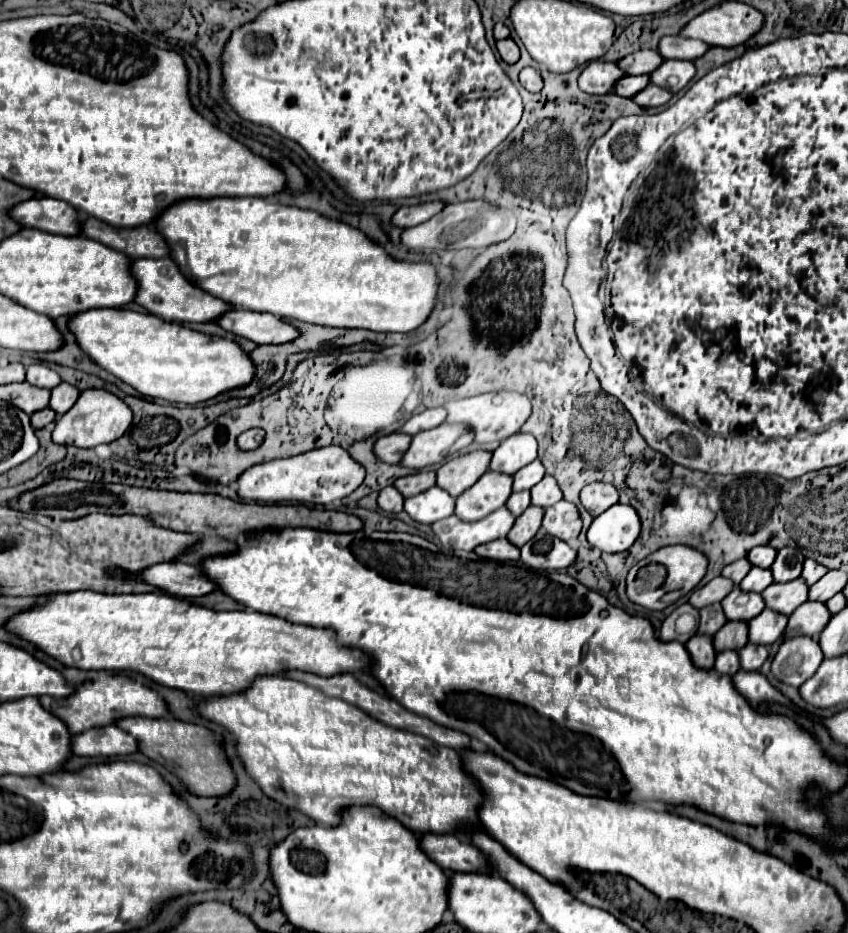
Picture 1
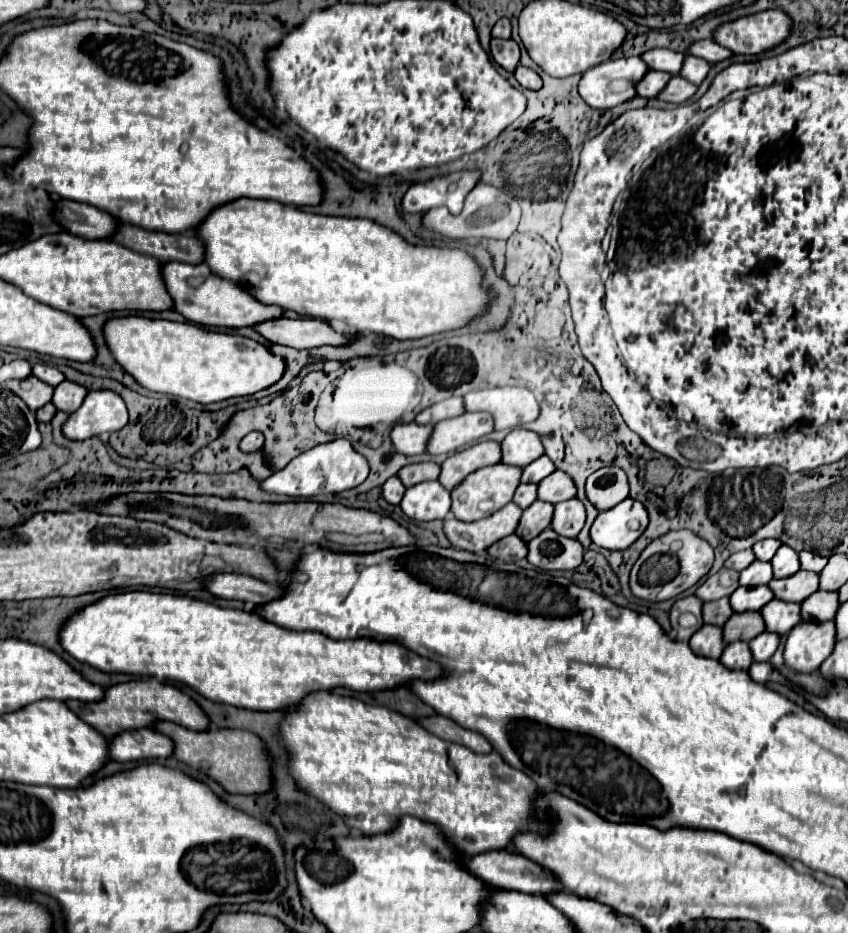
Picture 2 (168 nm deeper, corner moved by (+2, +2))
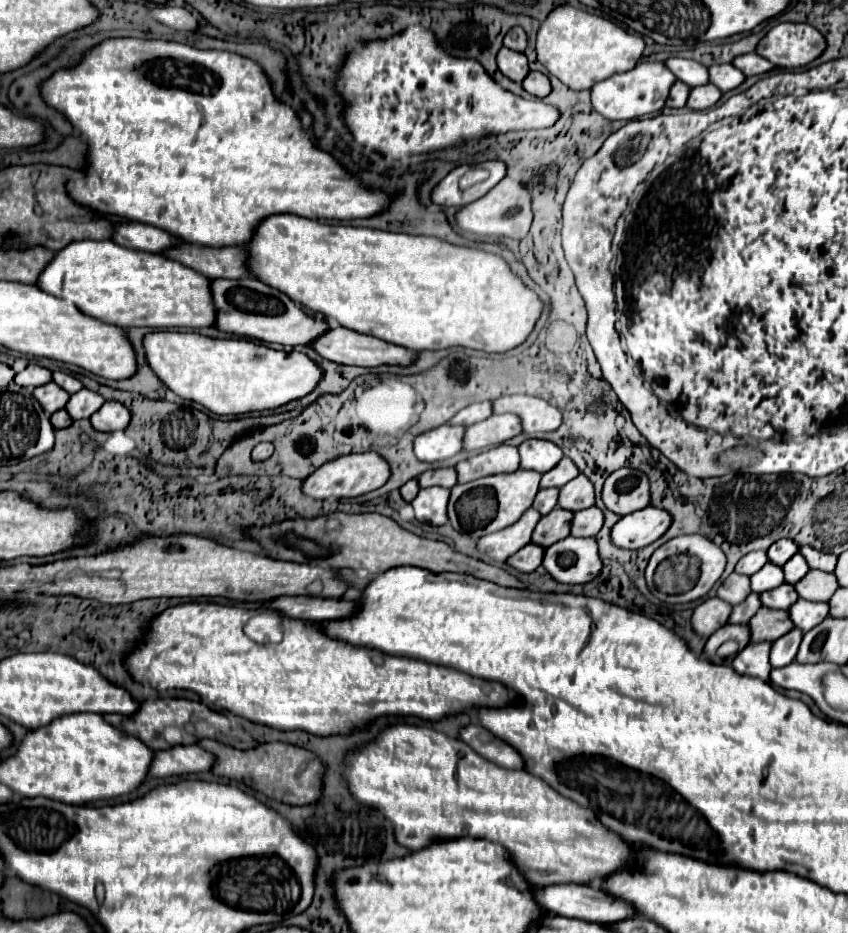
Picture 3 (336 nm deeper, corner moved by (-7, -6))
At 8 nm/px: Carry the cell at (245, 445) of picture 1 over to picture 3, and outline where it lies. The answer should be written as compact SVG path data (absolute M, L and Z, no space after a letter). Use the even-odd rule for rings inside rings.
M260 442L254 450L252 450L252 458L258 462L258 460L266 460L270 458L274 452L274 446L270 442Z

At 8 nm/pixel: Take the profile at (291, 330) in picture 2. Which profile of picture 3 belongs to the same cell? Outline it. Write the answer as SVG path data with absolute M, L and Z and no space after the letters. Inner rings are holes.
M336 326L332 330L328 330L324 336L320 336L312 348L332 360L332 362L338 362L338 364L346 364L346 366L364 366L364 368L376 368L376 366L410 366L418 360L418 354L416 352L410 352L402 346L396 346L396 344L390 344L390 342L384 342L380 338L374 338L374 336L368 336L368 334L360 334L360 332L354 332L350 328L344 328L344 326Z

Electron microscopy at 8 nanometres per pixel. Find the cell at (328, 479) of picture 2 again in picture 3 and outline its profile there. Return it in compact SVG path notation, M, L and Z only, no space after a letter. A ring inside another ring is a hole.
M374 452L364 454L348 454L340 456L332 462L326 462L322 468L318 468L314 474L310 474L304 480L304 494L308 494L314 500L326 500L326 498L356 498L362 494L368 494L380 486L384 486L390 478L390 464L386 458Z

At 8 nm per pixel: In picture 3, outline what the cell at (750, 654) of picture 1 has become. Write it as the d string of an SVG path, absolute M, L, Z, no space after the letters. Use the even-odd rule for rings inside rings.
M794 628L792 632L788 632L786 636L778 638L774 644L772 644L772 652L770 652L770 664L774 668L780 668L780 666L786 666L790 662L794 662L796 654L798 654L798 646L802 642L802 630Z

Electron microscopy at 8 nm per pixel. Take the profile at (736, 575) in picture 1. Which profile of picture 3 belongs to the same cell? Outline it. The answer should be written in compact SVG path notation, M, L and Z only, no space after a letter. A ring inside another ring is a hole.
M756 550L756 552L746 554L742 560L738 560L738 564L736 564L736 572L738 572L738 574L752 576L752 574L756 574L766 562L768 562L766 552L764 552L764 550Z

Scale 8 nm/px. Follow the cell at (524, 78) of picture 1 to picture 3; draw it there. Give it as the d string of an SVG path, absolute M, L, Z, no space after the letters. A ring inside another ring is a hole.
M530 72L522 80L522 88L536 98L544 98L550 94L550 80L542 72Z

